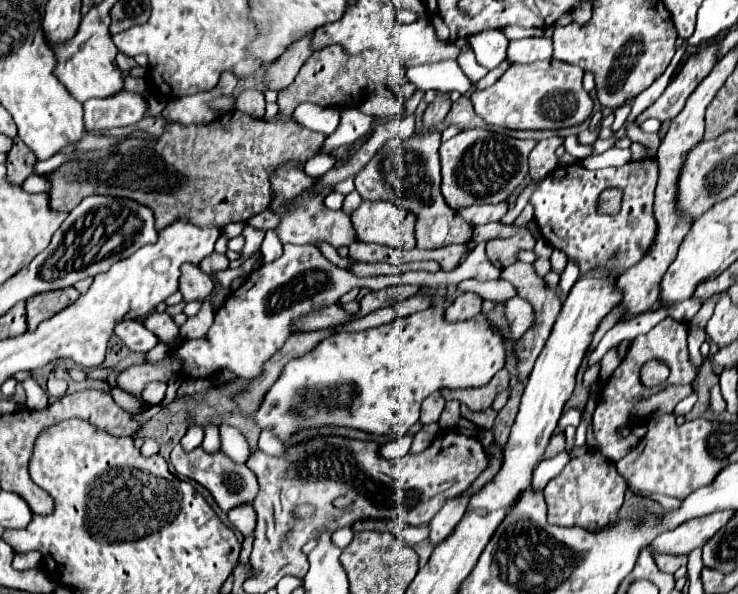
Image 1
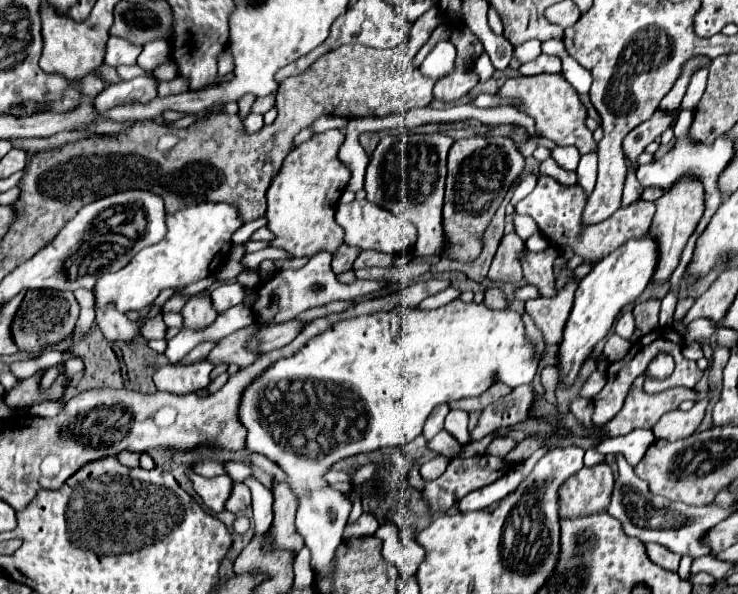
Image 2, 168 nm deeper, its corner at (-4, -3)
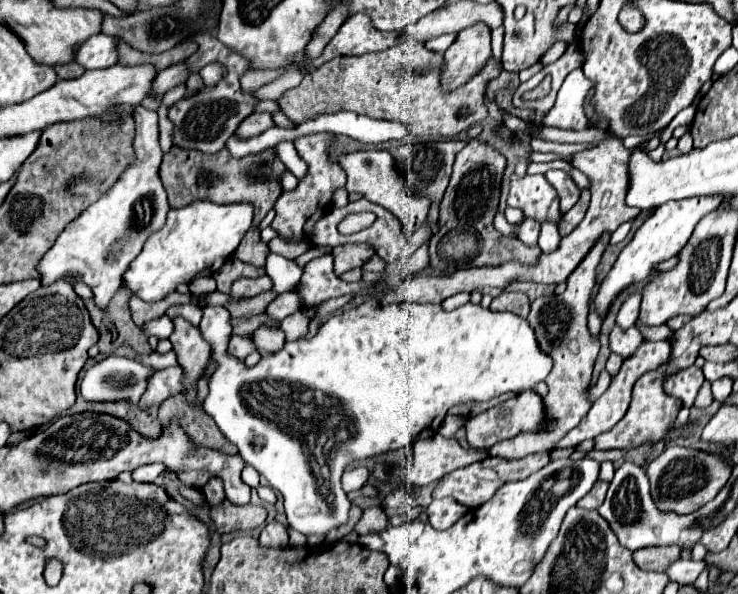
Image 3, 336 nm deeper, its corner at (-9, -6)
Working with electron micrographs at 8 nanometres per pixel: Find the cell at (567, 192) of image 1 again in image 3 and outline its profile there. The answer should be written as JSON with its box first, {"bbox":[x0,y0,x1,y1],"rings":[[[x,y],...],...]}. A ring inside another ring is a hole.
{"bbox":[508,175,560,221],"rings":[[[526,175],[510,177],[508,207],[520,207],[526,217],[536,217],[538,221],[560,221],[558,195],[554,187],[546,181],[544,175]]]}

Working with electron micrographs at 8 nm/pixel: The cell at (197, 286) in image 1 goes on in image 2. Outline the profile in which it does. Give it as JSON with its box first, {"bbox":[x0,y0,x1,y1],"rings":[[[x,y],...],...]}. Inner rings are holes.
{"bbox":[181,290,217,328],"rings":[[[207,290],[189,296],[181,314],[185,318],[185,328],[201,328],[211,324],[217,318],[217,312],[213,308],[213,302]]]}

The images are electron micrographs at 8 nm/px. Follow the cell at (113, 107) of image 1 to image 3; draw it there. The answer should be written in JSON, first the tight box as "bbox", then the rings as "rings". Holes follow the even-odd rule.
{"bbox":[152,61,190,97],"rings":[[[186,61],[178,63],[178,65],[172,65],[172,67],[166,67],[158,73],[158,77],[154,79],[154,89],[152,89],[152,97],[162,97],[166,91],[170,91],[172,87],[180,85],[180,83],[186,83],[186,79],[190,77],[190,67]]]}

